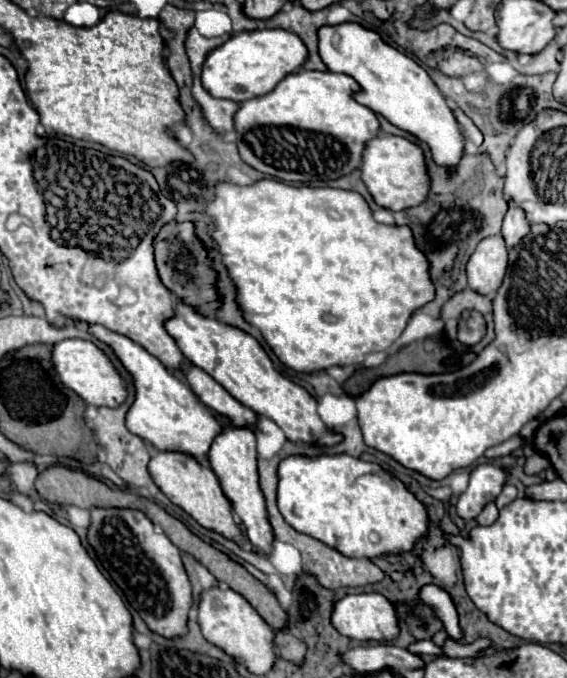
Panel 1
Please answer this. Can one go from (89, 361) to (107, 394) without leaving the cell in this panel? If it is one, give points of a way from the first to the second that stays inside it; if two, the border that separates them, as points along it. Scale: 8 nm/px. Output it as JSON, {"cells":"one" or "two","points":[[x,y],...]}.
{"cells":"one","points":[[103,383]]}

